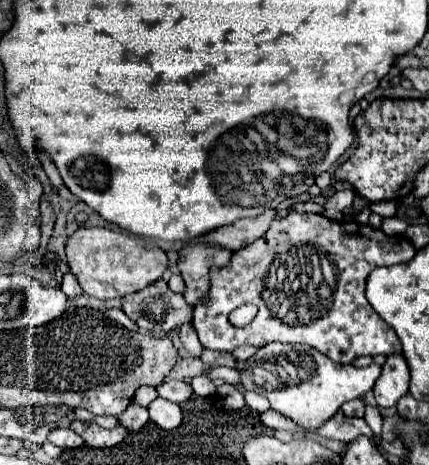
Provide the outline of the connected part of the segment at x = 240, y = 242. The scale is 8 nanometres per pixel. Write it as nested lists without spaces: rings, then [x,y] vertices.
[[[267,210],[255,218],[245,218],[239,222],[233,222],[233,226],[225,226],[223,230],[215,230],[215,234],[207,234],[207,238],[201,238],[205,242],[215,242],[219,246],[227,246],[229,250],[239,250],[241,246],[247,246],[255,240],[259,240],[275,220],[277,210]]]

